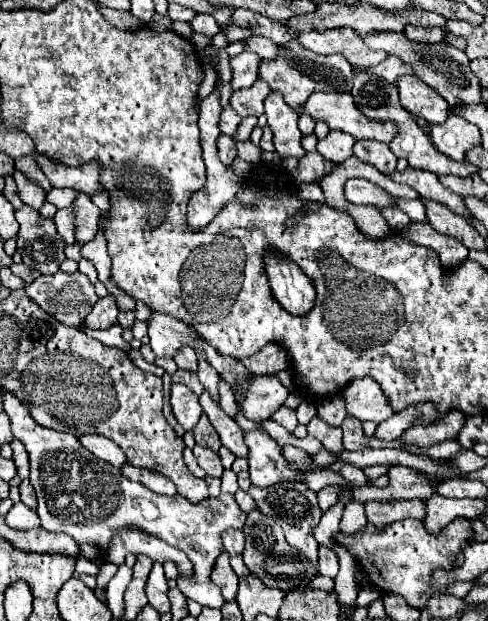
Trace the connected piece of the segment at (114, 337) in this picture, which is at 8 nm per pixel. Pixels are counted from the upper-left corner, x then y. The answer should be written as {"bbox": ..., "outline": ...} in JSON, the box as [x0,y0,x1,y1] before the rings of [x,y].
{"bbox":[83,324,131,352],"outline":[[[115,324],[115,326],[111,326],[111,328],[107,328],[107,330],[83,330],[87,336],[91,336],[91,338],[97,338],[99,342],[105,342],[107,346],[115,346],[115,348],[121,348],[123,352],[129,352],[131,350],[131,346],[129,346],[129,342],[125,342],[123,338],[121,338],[121,332],[123,332],[123,328],[119,326],[119,324]]]}

